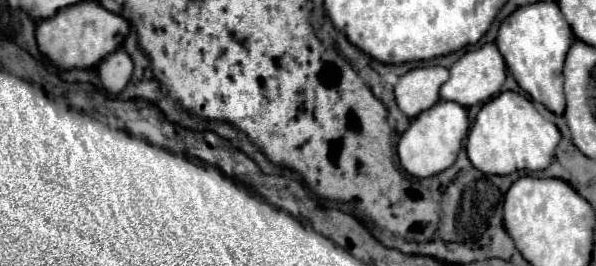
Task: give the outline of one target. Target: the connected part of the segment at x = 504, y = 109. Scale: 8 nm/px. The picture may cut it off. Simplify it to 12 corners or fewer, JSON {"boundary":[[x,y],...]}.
{"boundary":[[526,96],[480,108],[466,152],[480,172],[544,170],[558,128]]}

